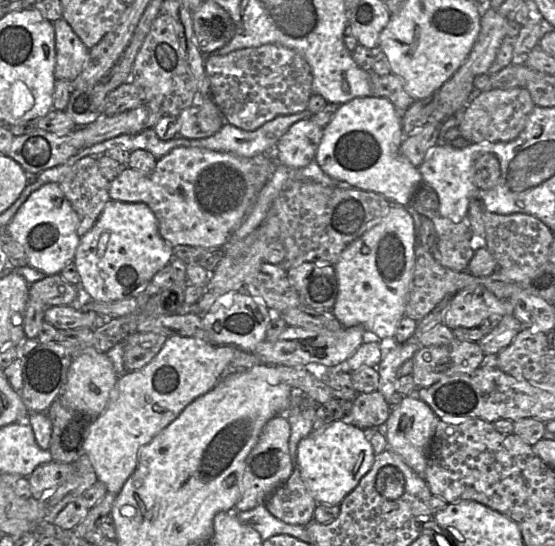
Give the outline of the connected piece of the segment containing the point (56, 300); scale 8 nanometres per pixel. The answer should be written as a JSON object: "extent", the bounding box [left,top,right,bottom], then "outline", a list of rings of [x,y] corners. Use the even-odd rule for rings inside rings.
{"extent":[29,274,78,306],"outline":[[[60,274],[50,275],[30,284],[29,300],[42,302],[47,306],[68,306],[78,297],[76,285],[65,281]]]}

